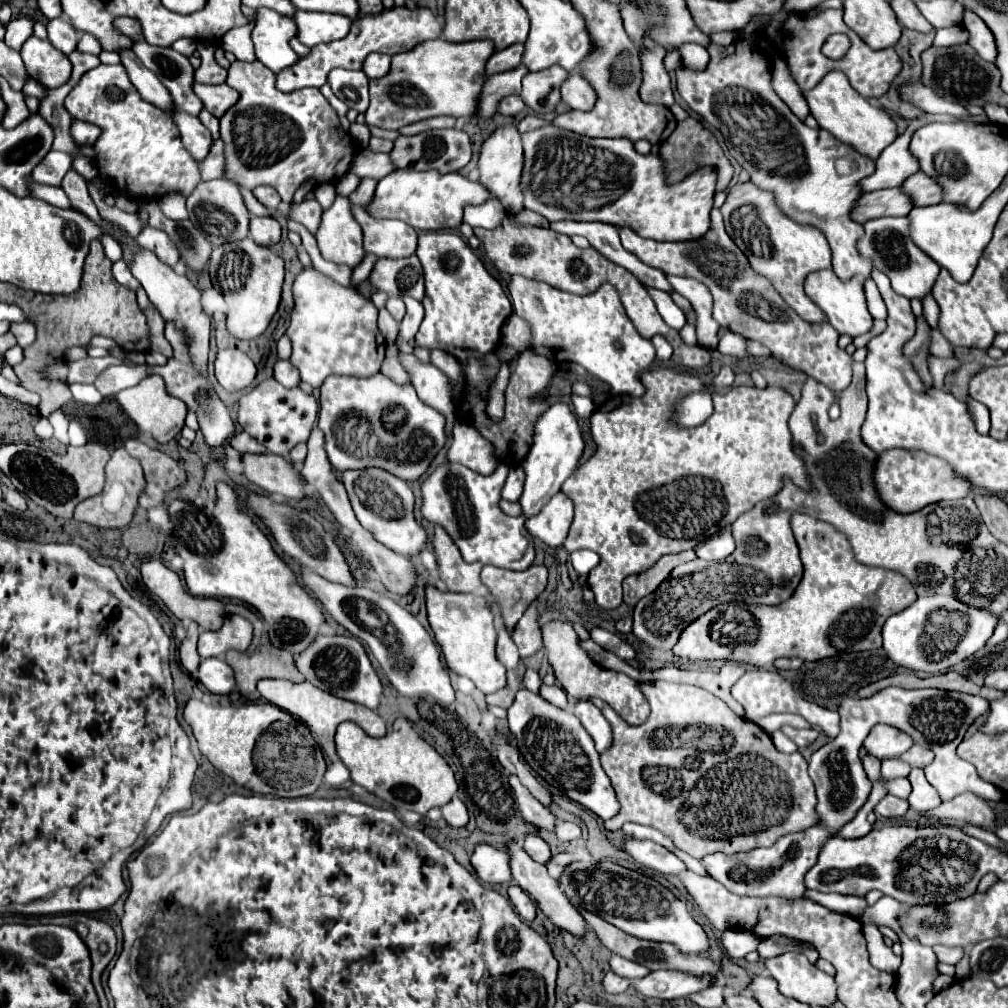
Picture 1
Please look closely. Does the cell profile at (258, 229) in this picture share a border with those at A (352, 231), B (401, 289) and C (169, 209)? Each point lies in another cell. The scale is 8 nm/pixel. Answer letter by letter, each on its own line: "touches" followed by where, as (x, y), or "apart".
A: apart
B: apart
C: apart

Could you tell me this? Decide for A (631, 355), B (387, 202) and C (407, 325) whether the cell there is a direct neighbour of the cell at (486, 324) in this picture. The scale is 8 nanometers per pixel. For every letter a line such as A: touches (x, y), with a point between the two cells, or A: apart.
A: touches (509, 298)
B: touches (429, 230)
C: touches (421, 322)

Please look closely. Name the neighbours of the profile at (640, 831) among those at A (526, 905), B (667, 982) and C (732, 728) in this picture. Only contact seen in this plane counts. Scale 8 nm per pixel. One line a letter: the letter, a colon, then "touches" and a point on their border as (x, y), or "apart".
A: apart
B: apart
C: touches (660, 832)

